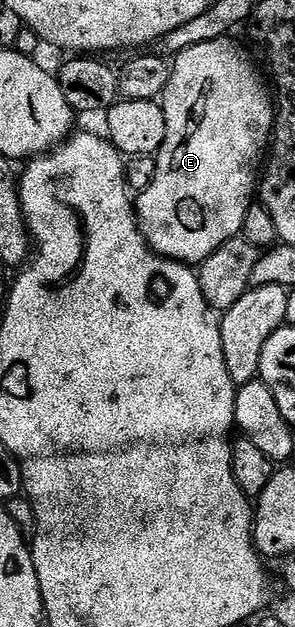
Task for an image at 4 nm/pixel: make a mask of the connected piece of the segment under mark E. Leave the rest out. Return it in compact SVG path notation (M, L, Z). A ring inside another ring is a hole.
M225 37L218 41L205 41L203 45L190 45L190 49L186 49L171 60L168 84L162 96L162 106L166 113L166 141L160 146L159 152L155 156L154 181L150 181L148 188L139 192L134 199L136 220L140 231L153 251L159 255L165 255L168 259L177 259L178 262L189 265L203 263L206 257L210 257L210 253L214 253L219 247L226 245L226 241L237 238L243 232L246 213L252 208L254 196L258 191L258 172L261 170L262 160L269 150L276 121L276 108L269 88L268 91L264 88L263 77L256 72L256 67L248 60L247 53L234 40L235 38Z

